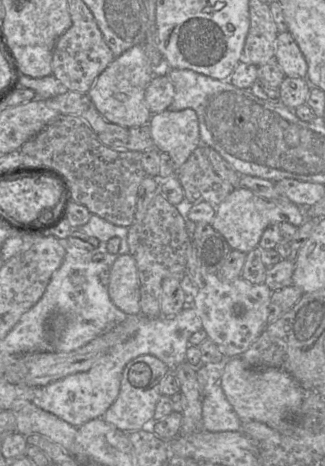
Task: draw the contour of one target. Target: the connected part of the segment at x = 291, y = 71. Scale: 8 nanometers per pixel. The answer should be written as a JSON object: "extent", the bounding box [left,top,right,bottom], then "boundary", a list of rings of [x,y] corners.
{"extent":[274,31,307,79],"boundary":[[[289,31],[278,33],[274,59],[285,76],[307,79],[307,61],[295,38]]]}

